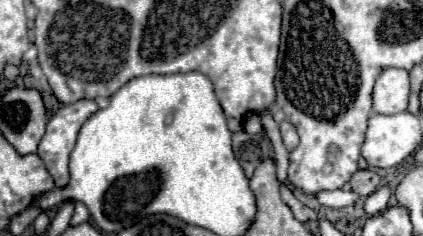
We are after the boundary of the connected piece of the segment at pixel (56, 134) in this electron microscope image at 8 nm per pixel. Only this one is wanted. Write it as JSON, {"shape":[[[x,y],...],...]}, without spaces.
{"shape":[[[78,100],[74,104],[62,106],[48,122],[46,134],[40,140],[38,156],[42,158],[46,170],[52,174],[56,188],[68,186],[68,158],[72,148],[76,146],[76,136],[82,124],[98,112],[98,104],[94,100]]]}

